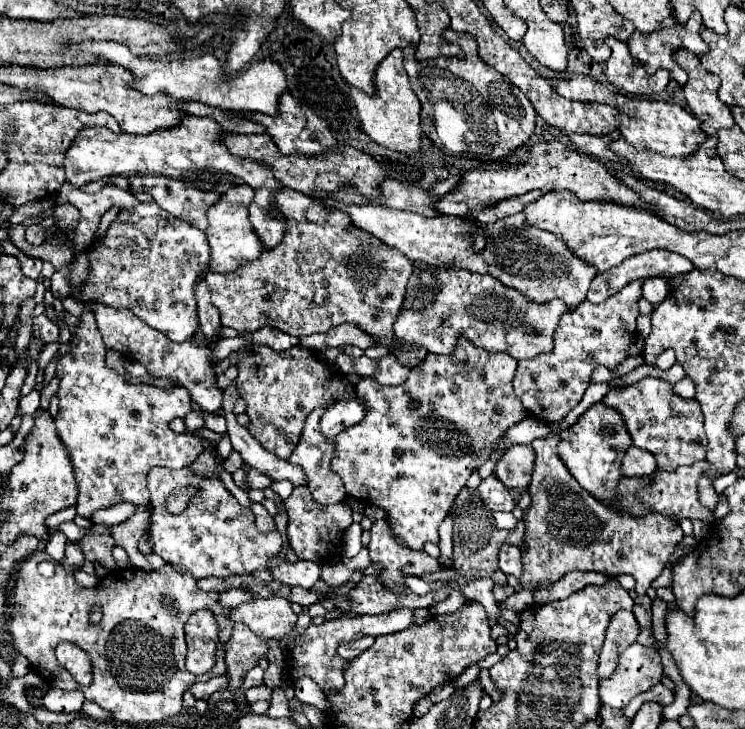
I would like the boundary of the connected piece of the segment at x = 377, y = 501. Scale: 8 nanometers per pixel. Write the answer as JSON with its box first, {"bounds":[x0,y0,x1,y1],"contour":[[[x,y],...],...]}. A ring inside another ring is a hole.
{"bounds":[332,338,524,550],"contour":[[[462,338],[458,348],[448,356],[428,354],[412,368],[408,380],[400,386],[382,386],[374,382],[374,378],[362,378],[356,384],[356,396],[366,406],[366,416],[360,424],[336,436],[332,472],[342,478],[350,498],[380,506],[386,512],[396,542],[410,550],[424,550],[426,542],[438,544],[440,522],[446,518],[456,494],[466,486],[470,472],[482,466],[496,448],[498,438],[524,418],[524,406],[512,388],[516,364],[518,362],[510,354],[492,354]],[[380,454],[396,456],[392,472],[390,462]]]}

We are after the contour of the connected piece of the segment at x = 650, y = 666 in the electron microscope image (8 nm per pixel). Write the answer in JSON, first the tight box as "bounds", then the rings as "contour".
{"bounds":[600,644,662,708],"contour":[[[632,644],[618,658],[616,670],[600,680],[600,702],[610,708],[624,708],[636,694],[662,682],[660,656],[650,646]]]}

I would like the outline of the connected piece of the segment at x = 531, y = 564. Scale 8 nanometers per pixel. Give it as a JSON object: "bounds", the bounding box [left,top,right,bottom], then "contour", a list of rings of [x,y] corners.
{"bounds":[520,432,684,596],"contour":[[[556,432],[536,438],[532,448],[536,452],[536,466],[532,472],[532,484],[528,488],[532,504],[522,518],[526,524],[522,552],[524,574],[520,580],[524,588],[536,586],[540,580],[556,582],[572,570],[592,570],[608,576],[632,574],[636,578],[638,596],[644,596],[664,570],[674,548],[682,542],[684,534],[680,526],[662,514],[650,514],[642,518],[622,512],[618,514],[616,510],[594,500],[588,490],[578,486],[564,462],[560,462]]]}

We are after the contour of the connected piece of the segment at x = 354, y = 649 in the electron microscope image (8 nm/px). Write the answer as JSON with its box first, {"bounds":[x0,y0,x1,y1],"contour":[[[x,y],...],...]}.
{"bounds":[338,636,374,660],"contour":[[[372,636],[358,638],[356,642],[346,642],[346,644],[342,644],[342,646],[338,648],[338,654],[340,654],[344,660],[352,660],[352,658],[354,658],[354,656],[358,656],[364,648],[372,646],[372,642],[374,642],[374,638],[372,638]]]}

